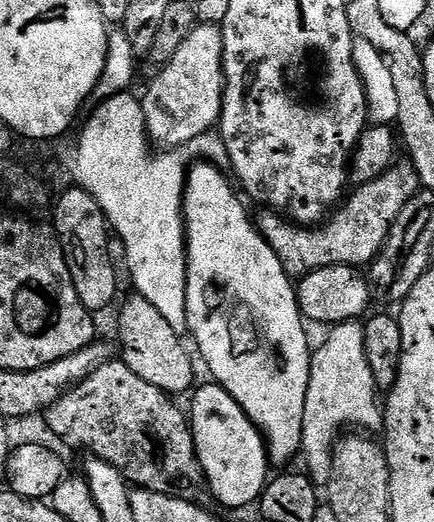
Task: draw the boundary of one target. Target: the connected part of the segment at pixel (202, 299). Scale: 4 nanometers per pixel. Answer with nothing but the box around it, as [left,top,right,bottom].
[184,163,314,467]

